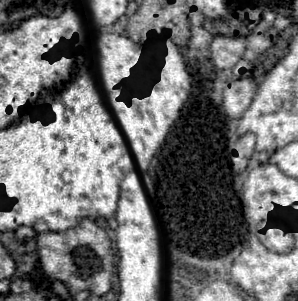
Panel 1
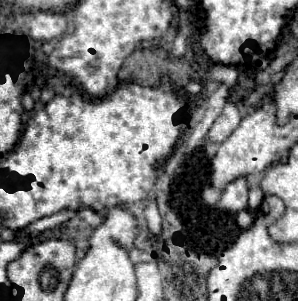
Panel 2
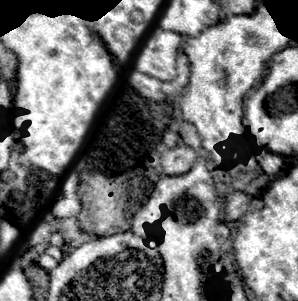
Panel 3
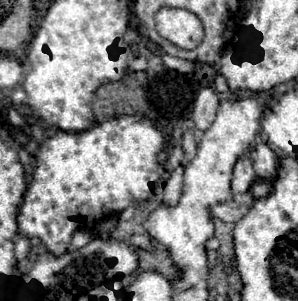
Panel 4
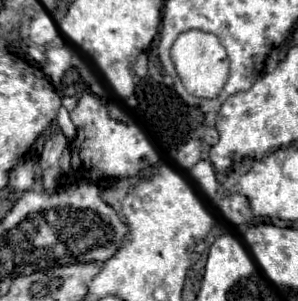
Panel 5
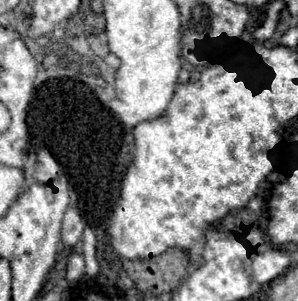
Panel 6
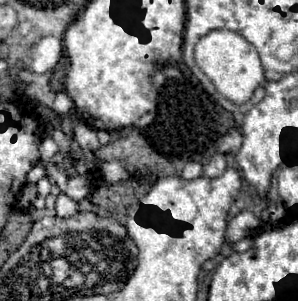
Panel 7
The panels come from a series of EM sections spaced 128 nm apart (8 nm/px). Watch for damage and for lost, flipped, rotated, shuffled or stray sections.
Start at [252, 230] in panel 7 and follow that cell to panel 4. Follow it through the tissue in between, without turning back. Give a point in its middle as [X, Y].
[244, 175]

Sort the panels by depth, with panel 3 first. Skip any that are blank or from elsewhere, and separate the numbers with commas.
3, 7, 5, 4, 2, 6, 1

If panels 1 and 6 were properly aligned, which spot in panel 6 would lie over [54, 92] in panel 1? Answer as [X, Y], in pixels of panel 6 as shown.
[278, 179]

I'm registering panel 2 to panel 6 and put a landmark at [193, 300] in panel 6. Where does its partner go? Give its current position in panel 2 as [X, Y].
[142, 9]

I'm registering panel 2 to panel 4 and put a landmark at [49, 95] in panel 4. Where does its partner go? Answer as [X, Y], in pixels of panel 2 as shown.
[73, 65]

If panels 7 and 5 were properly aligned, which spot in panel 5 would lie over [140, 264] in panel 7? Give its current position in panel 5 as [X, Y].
[132, 238]

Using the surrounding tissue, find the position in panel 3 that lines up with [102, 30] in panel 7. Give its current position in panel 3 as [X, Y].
[49, 99]

